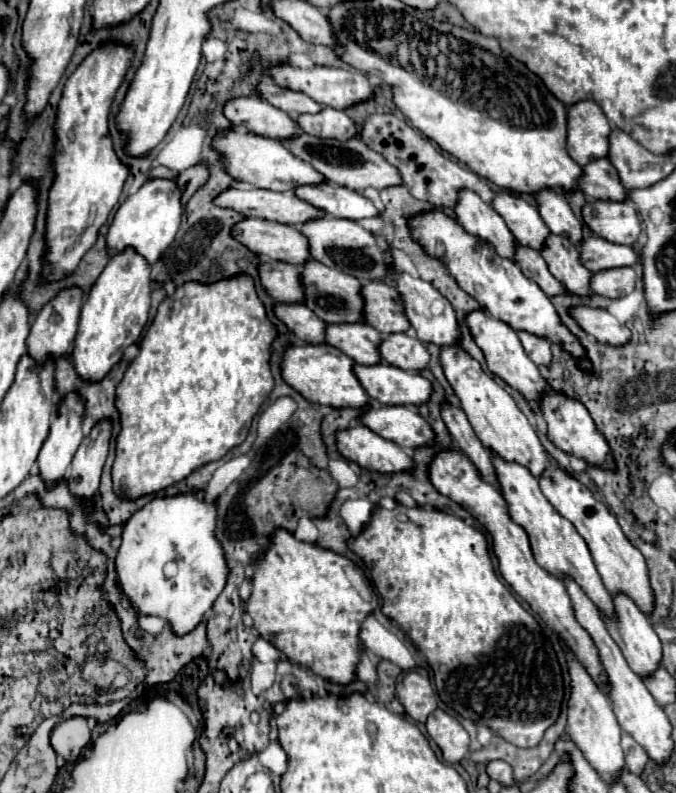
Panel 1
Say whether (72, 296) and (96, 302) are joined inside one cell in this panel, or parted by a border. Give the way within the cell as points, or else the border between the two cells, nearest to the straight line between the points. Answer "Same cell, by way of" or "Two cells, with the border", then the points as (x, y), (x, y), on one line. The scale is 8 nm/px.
Two cells, with the border (70, 354), (78, 331), (79, 319), (81, 309), (85, 300), (85, 295)

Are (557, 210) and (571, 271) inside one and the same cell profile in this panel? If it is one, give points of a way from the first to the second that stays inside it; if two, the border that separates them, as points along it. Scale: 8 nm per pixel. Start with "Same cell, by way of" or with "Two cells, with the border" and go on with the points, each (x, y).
Two cells, with the border (551, 234), (567, 237), (567, 239), (571, 241), (573, 245), (579, 247)

